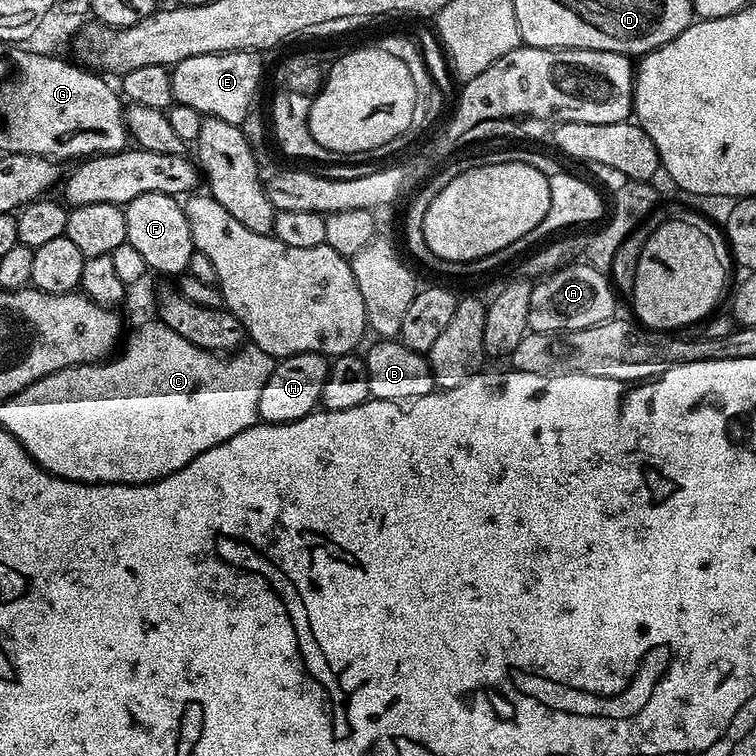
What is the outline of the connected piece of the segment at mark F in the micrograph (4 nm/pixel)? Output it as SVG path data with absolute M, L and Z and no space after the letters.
M142 194L126 205L124 217L128 235L126 243L134 246L134 250L138 250L142 258L146 258L149 270L173 278L187 273L190 254L194 249L190 226L186 222L186 214L177 197L166 194Z

